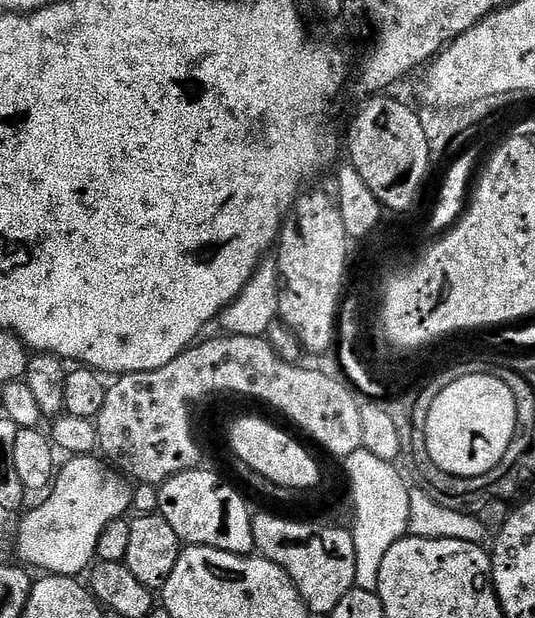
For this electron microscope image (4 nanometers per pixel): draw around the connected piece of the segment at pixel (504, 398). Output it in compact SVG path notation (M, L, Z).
M471 374L446 386L430 406L426 421L426 450L435 467L452 476L481 476L502 462L518 422L514 394L496 374Z

